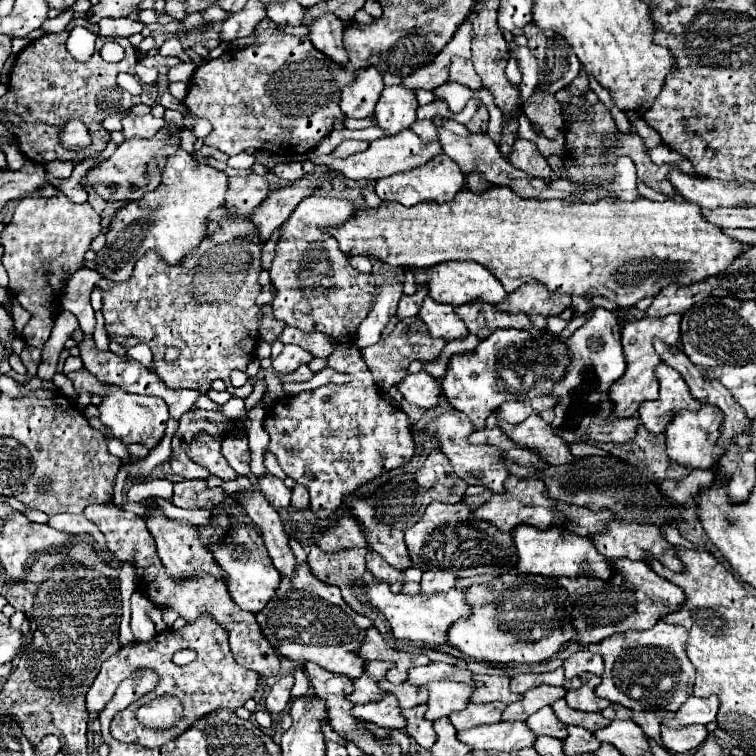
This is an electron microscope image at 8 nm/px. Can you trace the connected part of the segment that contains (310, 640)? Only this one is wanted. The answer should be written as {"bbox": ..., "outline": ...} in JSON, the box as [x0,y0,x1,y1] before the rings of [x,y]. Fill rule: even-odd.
{"bbox":[256,565,372,679],"outline":[[[296,565],[294,577],[282,577],[270,603],[256,613],[256,621],[260,623],[264,637],[280,655],[298,663],[314,661],[320,667],[350,679],[362,675],[366,661],[358,657],[358,647],[364,643],[372,621],[350,609],[338,587],[318,581],[310,573],[308,565]]]}

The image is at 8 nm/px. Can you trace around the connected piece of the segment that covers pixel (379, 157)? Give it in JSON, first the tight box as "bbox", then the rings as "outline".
{"bbox":[306,129,442,181],"outline":[[[404,129],[402,133],[394,135],[394,137],[382,137],[370,143],[370,147],[364,153],[354,153],[350,157],[342,159],[334,159],[331,155],[317,156],[313,151],[309,151],[306,155],[308,159],[316,165],[328,165],[330,169],[338,171],[340,175],[346,175],[346,179],[354,179],[354,181],[368,181],[368,179],[382,179],[382,177],[390,177],[394,173],[400,171],[410,171],[414,167],[426,165],[434,155],[442,153],[442,147],[438,141],[434,143],[422,143],[422,139],[418,139],[416,133],[412,133],[410,129]]]}

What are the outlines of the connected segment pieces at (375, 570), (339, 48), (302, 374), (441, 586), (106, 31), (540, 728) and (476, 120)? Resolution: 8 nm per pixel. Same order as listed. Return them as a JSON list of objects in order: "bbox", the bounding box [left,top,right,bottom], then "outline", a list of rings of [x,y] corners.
[{"bbox":[366,551,402,593],"outline":[[[368,551],[366,555],[366,569],[374,575],[374,579],[382,581],[382,583],[388,583],[390,585],[390,591],[394,593],[400,593],[402,589],[402,571],[394,569],[392,565],[388,565],[380,553],[376,551]]]},{"bbox":[310,15,348,67],"outline":[[[322,15],[320,19],[312,21],[310,29],[310,41],[312,45],[322,51],[328,59],[334,59],[334,63],[342,63],[348,67],[348,53],[342,43],[344,23],[334,15]]]},{"bbox":[278,365,312,383],"outline":[[[302,365],[298,367],[298,371],[294,371],[292,375],[286,375],[286,373],[278,373],[278,379],[284,383],[284,381],[310,381],[312,379],[312,371],[308,365]]]},{"bbox":[420,571,456,595],"outline":[[[426,571],[420,579],[420,595],[434,595],[434,593],[446,593],[454,587],[456,577],[446,571]]]},{"bbox":[98,19,144,37],"outline":[[[102,19],[98,27],[100,27],[100,35],[104,37],[130,37],[144,29],[144,25],[134,19]]]},{"bbox":[526,707,566,739],"outline":[[[544,707],[544,709],[536,711],[534,715],[530,715],[526,725],[536,735],[548,735],[548,737],[556,737],[556,739],[566,739],[566,725],[558,721],[552,707]]]},{"bbox":[466,103,488,133],"outline":[[[484,103],[478,105],[478,111],[474,113],[474,117],[468,121],[466,125],[472,133],[484,133],[488,129],[488,109],[484,107]]]}]

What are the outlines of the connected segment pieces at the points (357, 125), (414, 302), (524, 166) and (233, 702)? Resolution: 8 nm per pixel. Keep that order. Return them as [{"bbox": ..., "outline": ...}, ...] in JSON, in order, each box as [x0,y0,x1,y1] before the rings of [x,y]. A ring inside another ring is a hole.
[{"bbox":[343,116,376,130],"outline":[[[374,116],[367,117],[364,119],[353,119],[353,118],[346,118],[343,122],[344,126],[350,130],[359,130],[365,129],[370,126],[376,125],[376,119]]]},{"bbox":[396,287,426,319],"outline":[[[418,287],[418,291],[414,295],[402,295],[396,317],[398,319],[406,319],[406,317],[416,317],[420,307],[422,307],[422,299],[426,297],[426,287]]]},{"bbox":[508,139,552,179],"outline":[[[518,139],[512,153],[508,155],[508,161],[516,169],[522,169],[524,173],[530,177],[538,177],[538,179],[548,179],[548,175],[552,173],[552,169],[548,167],[547,160],[540,155],[540,151],[536,149],[534,143]]]},{"bbox":[86,615,260,747],"outline":[[[202,615],[196,623],[188,623],[182,629],[168,629],[168,631],[156,635],[150,643],[136,643],[134,641],[134,643],[122,647],[110,659],[106,659],[102,663],[98,677],[94,679],[94,683],[86,695],[88,711],[100,713],[106,707],[106,703],[112,699],[120,681],[124,681],[126,677],[130,677],[130,673],[134,673],[136,669],[142,669],[142,667],[154,669],[160,675],[160,683],[158,683],[158,689],[154,693],[148,693],[140,699],[140,705],[144,705],[156,697],[162,697],[162,695],[172,695],[172,697],[180,699],[182,709],[184,709],[182,719],[170,729],[150,729],[150,727],[144,727],[138,721],[134,721],[136,709],[140,707],[138,703],[134,703],[126,711],[122,711],[122,715],[128,715],[128,735],[120,735],[120,741],[138,743],[144,747],[158,747],[158,745],[178,737],[194,721],[198,721],[200,717],[204,717],[206,713],[214,711],[214,709],[238,709],[238,707],[242,707],[248,699],[254,697],[254,691],[256,691],[256,685],[260,679],[254,671],[242,669],[236,663],[236,659],[232,657],[230,647],[228,647],[226,631],[210,615]],[[180,649],[194,649],[196,651],[194,663],[188,663],[184,667],[174,665],[172,655]]]}]

